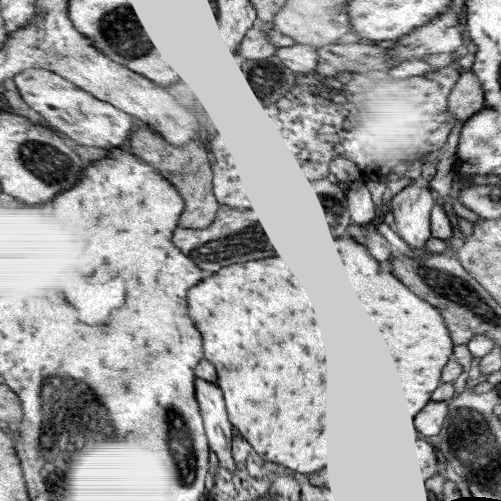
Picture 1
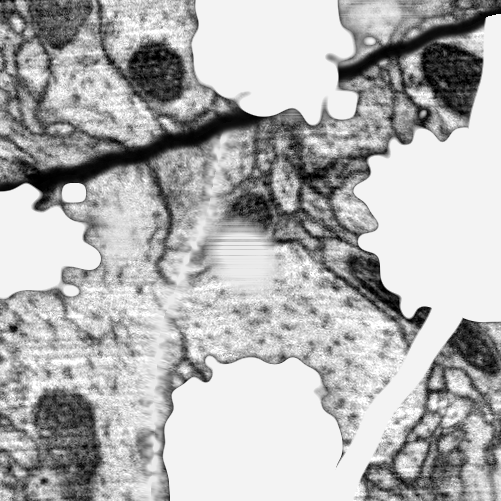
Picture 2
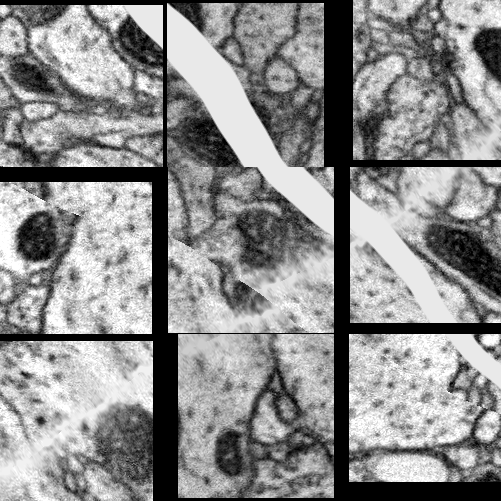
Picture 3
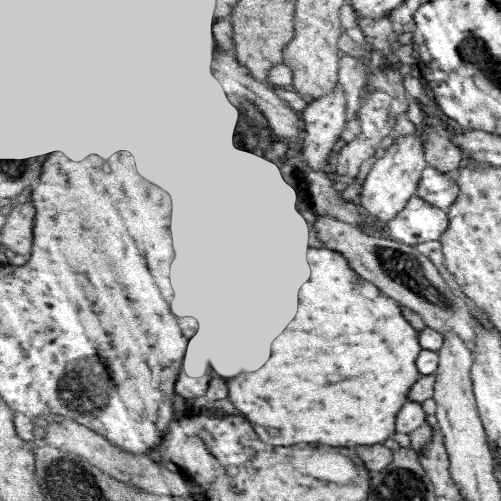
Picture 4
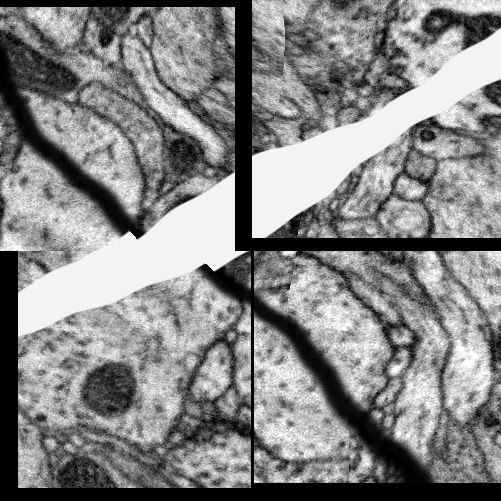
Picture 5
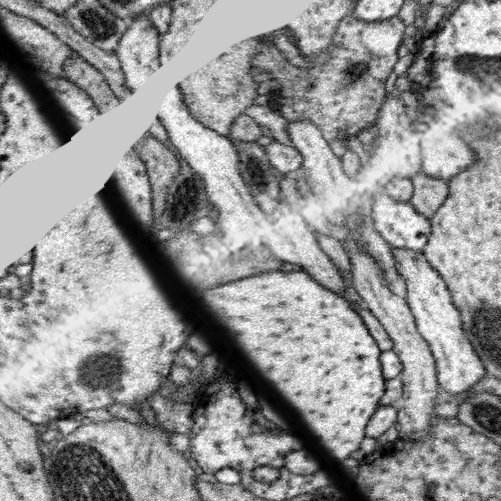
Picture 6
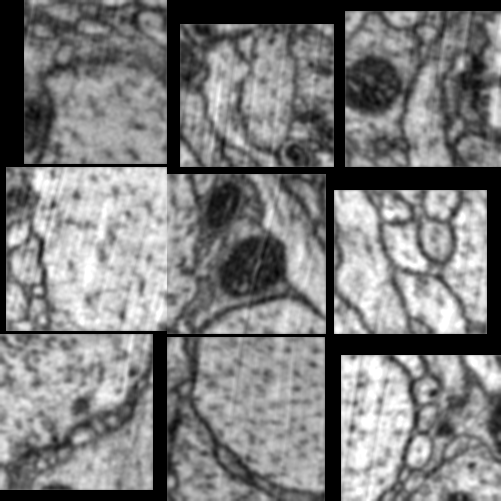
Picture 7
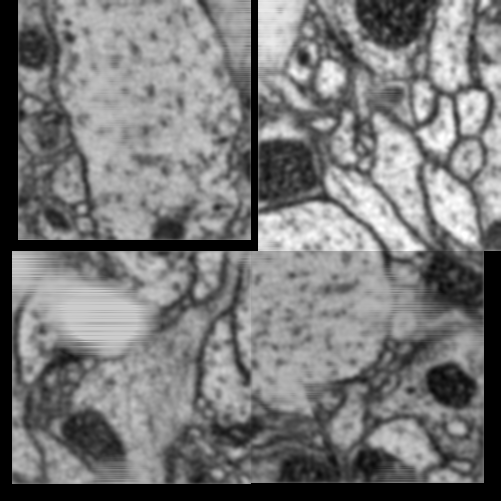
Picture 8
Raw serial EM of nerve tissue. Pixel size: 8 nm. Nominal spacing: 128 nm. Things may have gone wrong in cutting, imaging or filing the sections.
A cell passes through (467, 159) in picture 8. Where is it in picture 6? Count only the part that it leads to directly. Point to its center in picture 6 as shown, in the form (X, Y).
(430, 194)

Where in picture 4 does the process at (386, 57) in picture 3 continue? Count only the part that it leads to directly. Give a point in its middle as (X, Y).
(324, 119)

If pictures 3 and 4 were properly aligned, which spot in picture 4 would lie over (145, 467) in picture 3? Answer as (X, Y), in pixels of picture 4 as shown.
(105, 415)

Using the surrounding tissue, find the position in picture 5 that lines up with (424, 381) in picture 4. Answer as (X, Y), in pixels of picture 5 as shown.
(393, 389)

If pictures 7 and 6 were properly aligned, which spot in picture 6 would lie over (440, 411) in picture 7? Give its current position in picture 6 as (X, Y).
(405, 378)

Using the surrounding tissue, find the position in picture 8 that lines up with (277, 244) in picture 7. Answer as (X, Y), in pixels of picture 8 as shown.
(307, 156)

